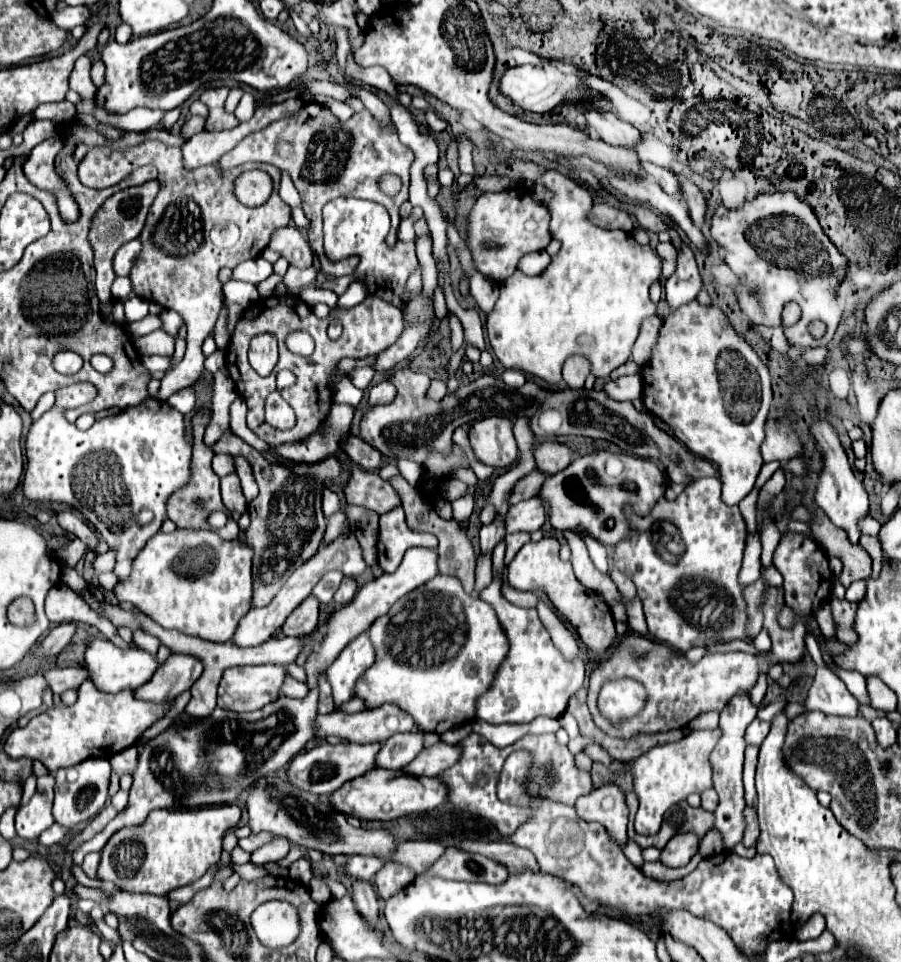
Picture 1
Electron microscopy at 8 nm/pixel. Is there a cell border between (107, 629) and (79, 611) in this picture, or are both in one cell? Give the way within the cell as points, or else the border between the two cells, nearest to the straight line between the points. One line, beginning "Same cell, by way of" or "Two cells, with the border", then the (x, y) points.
Same cell, by way of (93, 618)

